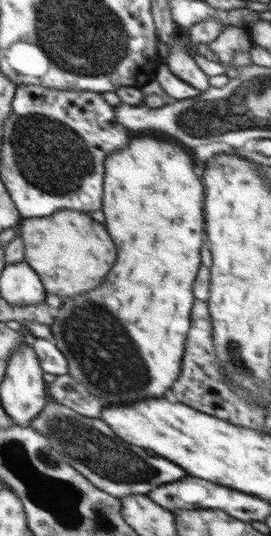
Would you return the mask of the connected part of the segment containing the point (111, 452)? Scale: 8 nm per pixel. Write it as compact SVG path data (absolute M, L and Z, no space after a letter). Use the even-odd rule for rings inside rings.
M47 402L41 413L32 419L28 426L49 438L49 442L60 450L62 460L72 465L100 490L117 499L131 494L147 493L161 484L173 483L183 479L184 470L160 456L148 456L142 448L122 442L120 436L102 419L93 419L56 402Z

